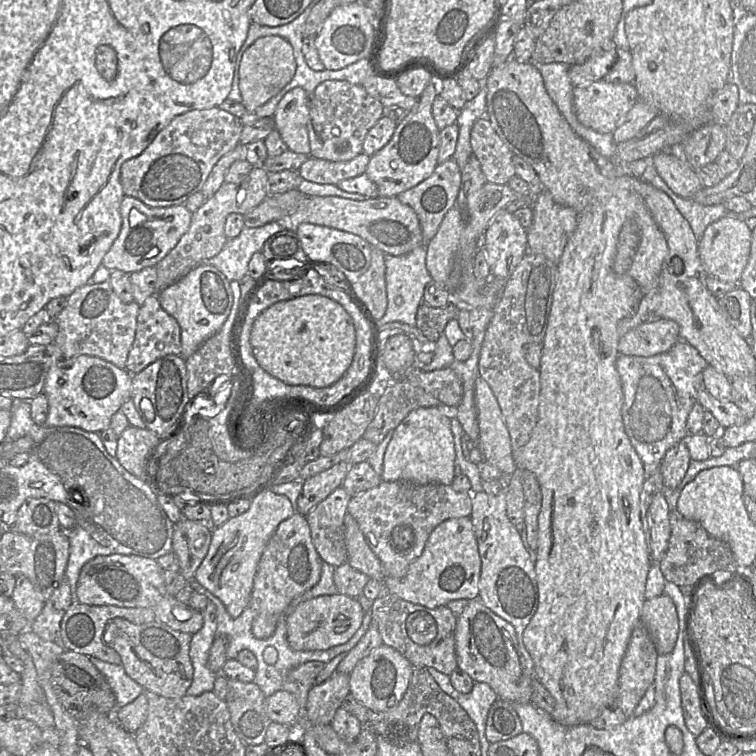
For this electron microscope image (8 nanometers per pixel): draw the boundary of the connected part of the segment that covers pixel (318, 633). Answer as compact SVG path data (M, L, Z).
M342 594L312 598L285 614L287 641L295 651L328 650L349 641L360 628L363 618L364 610L356 598Z

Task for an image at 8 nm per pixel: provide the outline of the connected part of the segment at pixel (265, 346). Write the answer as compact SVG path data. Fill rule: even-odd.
M309 294L276 302L261 312L252 324L250 345L257 363L275 378L290 385L324 388L337 382L351 365L355 328L339 303Z

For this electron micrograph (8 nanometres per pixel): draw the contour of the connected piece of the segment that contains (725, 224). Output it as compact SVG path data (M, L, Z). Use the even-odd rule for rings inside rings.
M728 214L711 223L698 242L698 253L708 274L722 282L738 283L748 263L751 250L752 230L745 221L729 217Z

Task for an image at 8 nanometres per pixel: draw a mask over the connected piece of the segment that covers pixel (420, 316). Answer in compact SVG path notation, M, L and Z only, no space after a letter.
M452 302L440 308L421 303L416 313L415 326L428 340L435 342L444 333L447 323L456 319L459 310Z

